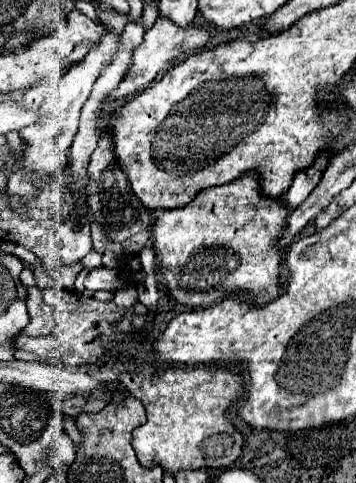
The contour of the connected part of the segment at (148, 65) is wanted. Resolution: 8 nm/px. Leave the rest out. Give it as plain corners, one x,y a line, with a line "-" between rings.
158,18
156,24
146,30
142,44
138,44
134,48
134,56
132,56
132,64
126,72
126,76
122,78
122,82
118,84
118,88
114,88
112,92
108,92
108,96
104,98
104,102
112,102
112,100
122,100
138,90
146,90
158,76
158,72
166,66
166,62
178,58
184,52
194,52
196,48
202,48
206,42
210,40
208,30
204,30
202,26
188,26
188,28
178,28
174,22
170,22
168,18

